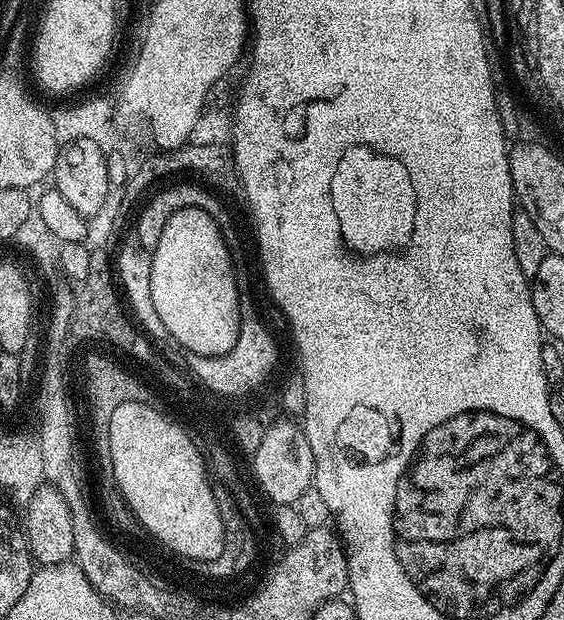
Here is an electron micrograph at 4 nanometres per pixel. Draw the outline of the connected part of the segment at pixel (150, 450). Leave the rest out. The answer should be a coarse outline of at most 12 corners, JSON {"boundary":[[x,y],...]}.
{"boundary":[[112,415],[117,491],[186,558],[220,557],[212,479],[186,427]]}

